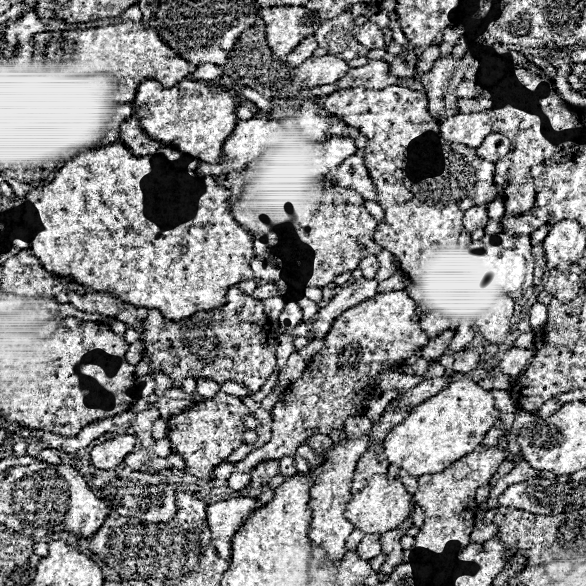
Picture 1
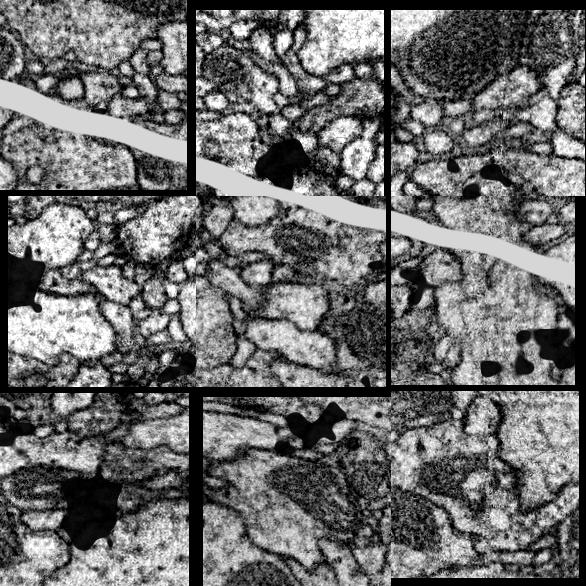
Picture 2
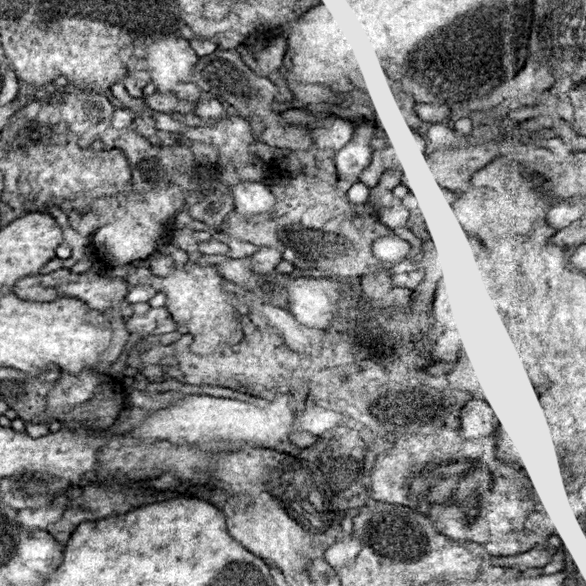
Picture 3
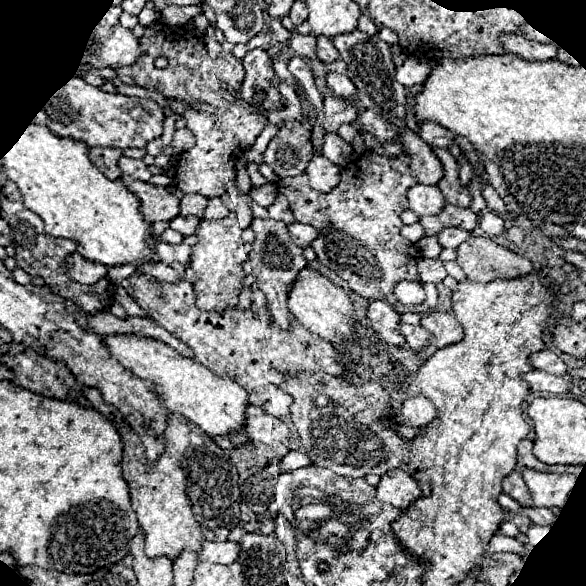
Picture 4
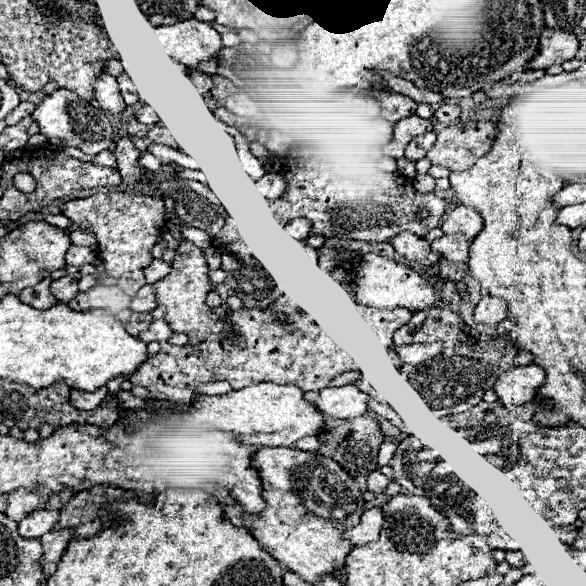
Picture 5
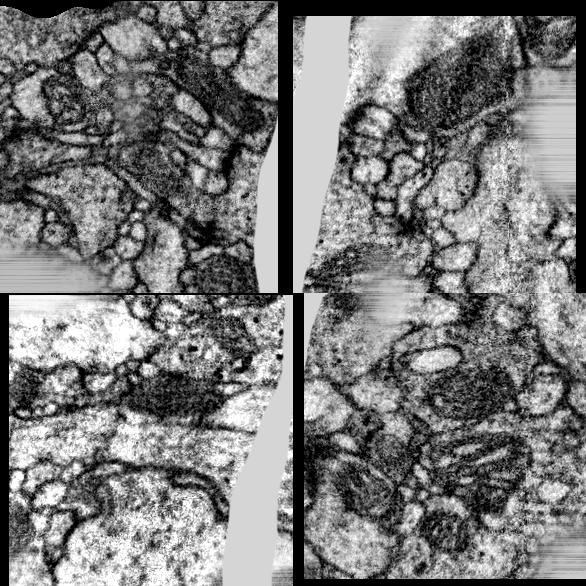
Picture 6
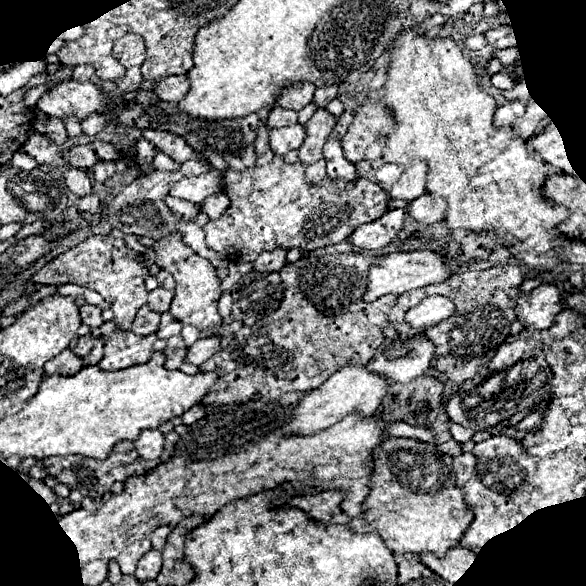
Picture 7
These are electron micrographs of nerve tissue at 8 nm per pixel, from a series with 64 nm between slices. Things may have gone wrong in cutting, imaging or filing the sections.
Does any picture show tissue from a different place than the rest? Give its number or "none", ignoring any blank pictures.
1

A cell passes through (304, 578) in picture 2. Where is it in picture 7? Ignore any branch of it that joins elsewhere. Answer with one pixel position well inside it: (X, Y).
(459, 566)

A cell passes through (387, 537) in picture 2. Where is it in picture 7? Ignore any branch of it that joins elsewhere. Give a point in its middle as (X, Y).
(538, 503)

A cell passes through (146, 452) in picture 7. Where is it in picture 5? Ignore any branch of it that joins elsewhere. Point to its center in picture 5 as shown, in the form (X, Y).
(82, 400)

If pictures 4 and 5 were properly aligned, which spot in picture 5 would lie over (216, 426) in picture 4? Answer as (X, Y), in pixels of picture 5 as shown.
(287, 433)

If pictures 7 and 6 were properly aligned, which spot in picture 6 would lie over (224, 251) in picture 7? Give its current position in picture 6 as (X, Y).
(205, 225)

